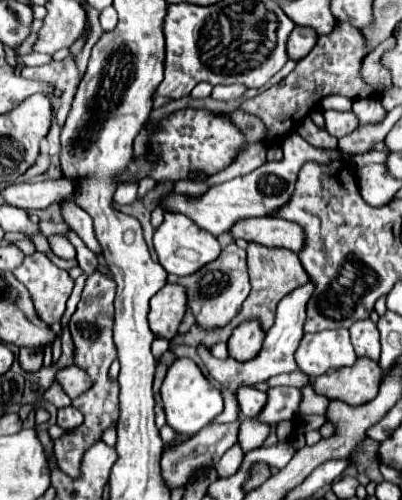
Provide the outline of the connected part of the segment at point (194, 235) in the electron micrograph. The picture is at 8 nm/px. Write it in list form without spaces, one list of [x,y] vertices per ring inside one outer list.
[[[166,213],[162,225],[154,233],[154,249],[158,253],[158,263],[172,275],[190,275],[202,269],[206,263],[214,261],[220,255],[220,243],[208,231],[202,231],[190,217],[184,213]]]

